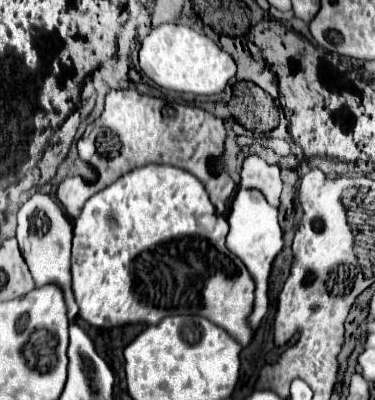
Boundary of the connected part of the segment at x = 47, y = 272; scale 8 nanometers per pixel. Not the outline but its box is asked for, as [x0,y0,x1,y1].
[16,192,78,320]

